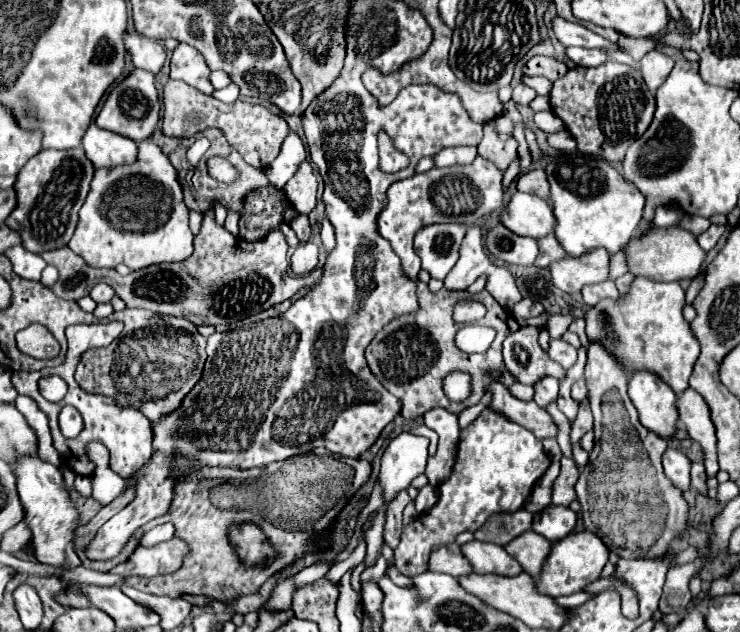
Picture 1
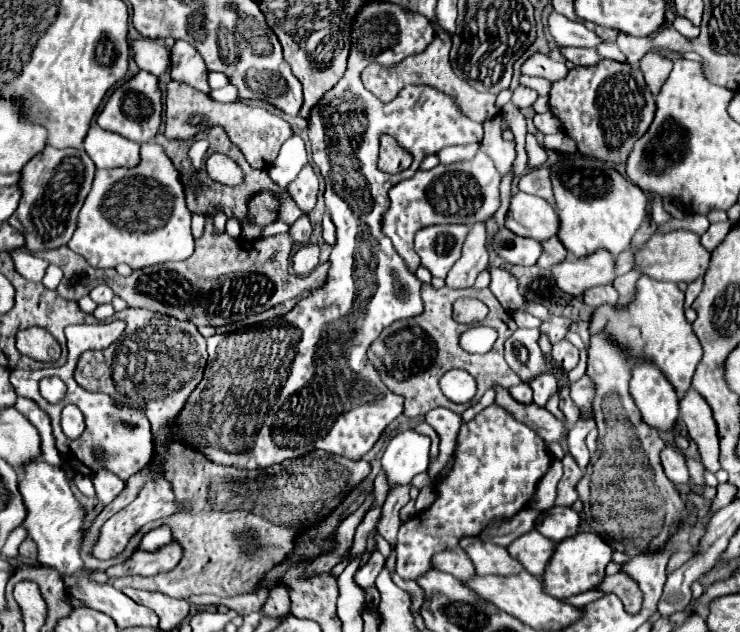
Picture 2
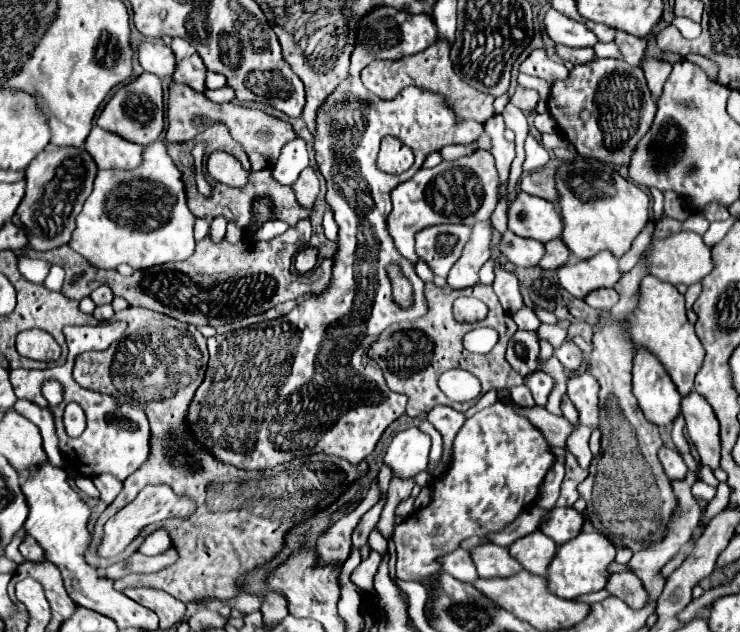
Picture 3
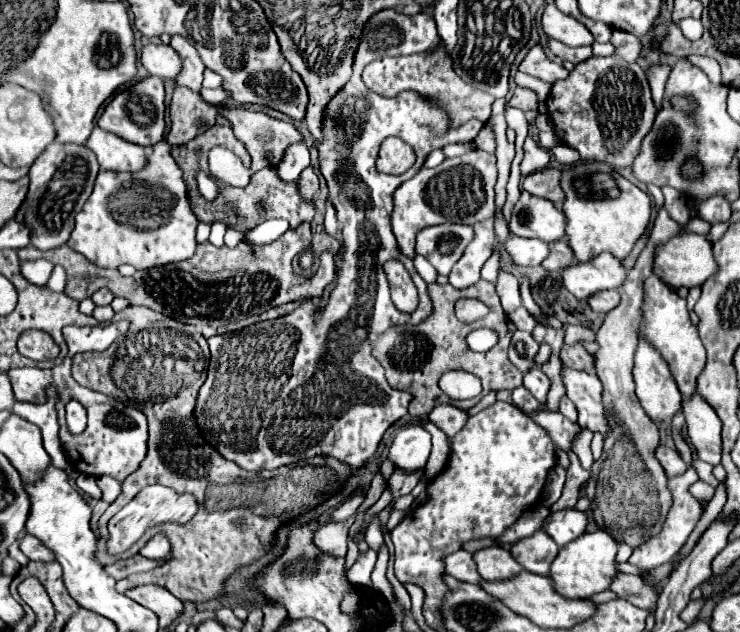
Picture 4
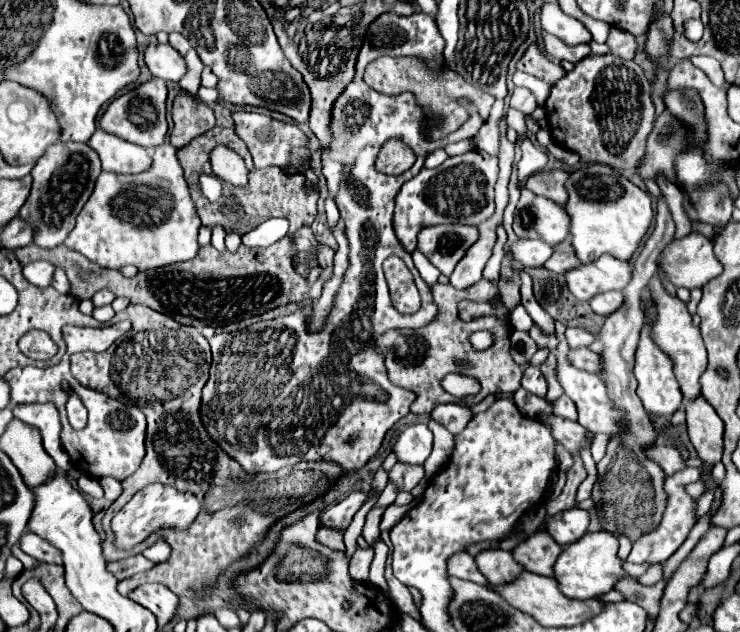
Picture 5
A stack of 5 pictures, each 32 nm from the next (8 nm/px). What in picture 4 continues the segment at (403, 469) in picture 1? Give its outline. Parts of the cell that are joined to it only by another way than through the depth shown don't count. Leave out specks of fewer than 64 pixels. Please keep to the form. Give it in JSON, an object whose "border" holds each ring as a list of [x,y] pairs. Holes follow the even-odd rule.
{"border":[[[412,424],[398,432],[388,458],[394,460],[394,466],[404,470],[418,470],[426,466],[430,456],[430,432],[422,424]]]}

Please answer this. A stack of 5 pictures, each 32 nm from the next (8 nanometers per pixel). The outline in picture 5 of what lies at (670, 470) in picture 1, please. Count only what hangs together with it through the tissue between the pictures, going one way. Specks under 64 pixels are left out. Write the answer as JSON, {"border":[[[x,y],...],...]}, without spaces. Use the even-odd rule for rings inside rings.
{"border":[[[660,442],[652,444],[646,450],[646,456],[652,462],[656,462],[664,470],[664,474],[668,474],[668,476],[674,474],[674,472],[678,472],[678,468],[684,466],[684,460],[682,460],[680,452],[674,446],[666,446],[666,444],[660,444]]]}

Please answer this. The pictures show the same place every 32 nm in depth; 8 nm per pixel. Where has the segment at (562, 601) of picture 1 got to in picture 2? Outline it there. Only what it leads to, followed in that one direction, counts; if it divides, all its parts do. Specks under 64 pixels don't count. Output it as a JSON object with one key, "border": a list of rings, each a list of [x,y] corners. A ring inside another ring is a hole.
{"border":[[[588,591],[570,598],[561,599],[563,602],[572,604],[573,606],[582,607],[590,602],[596,601],[601,598],[605,593],[602,591]]]}

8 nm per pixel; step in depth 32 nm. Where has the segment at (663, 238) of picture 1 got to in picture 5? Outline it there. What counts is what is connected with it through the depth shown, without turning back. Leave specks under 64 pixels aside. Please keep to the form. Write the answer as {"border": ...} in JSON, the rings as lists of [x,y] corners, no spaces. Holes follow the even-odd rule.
{"border":[[[698,232],[670,242],[660,254],[660,262],[674,286],[684,286],[688,290],[702,288],[724,270],[712,252],[712,240]]]}

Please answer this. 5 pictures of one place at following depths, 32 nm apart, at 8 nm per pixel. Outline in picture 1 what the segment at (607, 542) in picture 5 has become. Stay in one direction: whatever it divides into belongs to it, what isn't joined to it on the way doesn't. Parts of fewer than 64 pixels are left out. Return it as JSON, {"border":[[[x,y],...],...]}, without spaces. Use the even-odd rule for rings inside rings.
{"border":[[[592,532],[568,534],[564,540],[558,540],[552,544],[552,556],[548,556],[544,564],[544,572],[540,572],[540,576],[536,578],[540,580],[540,592],[552,598],[558,598],[558,596],[568,596],[584,590],[588,584],[600,578],[602,568],[608,562],[608,556],[610,556],[610,550],[596,534]]]}

